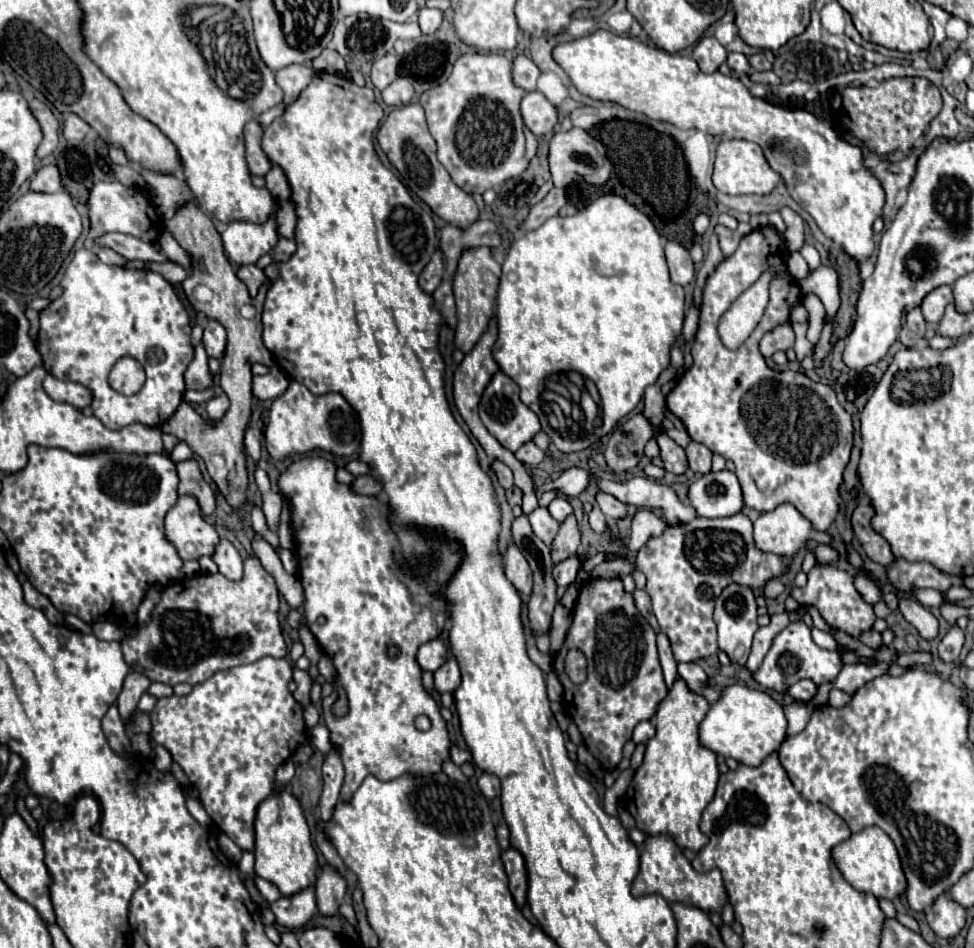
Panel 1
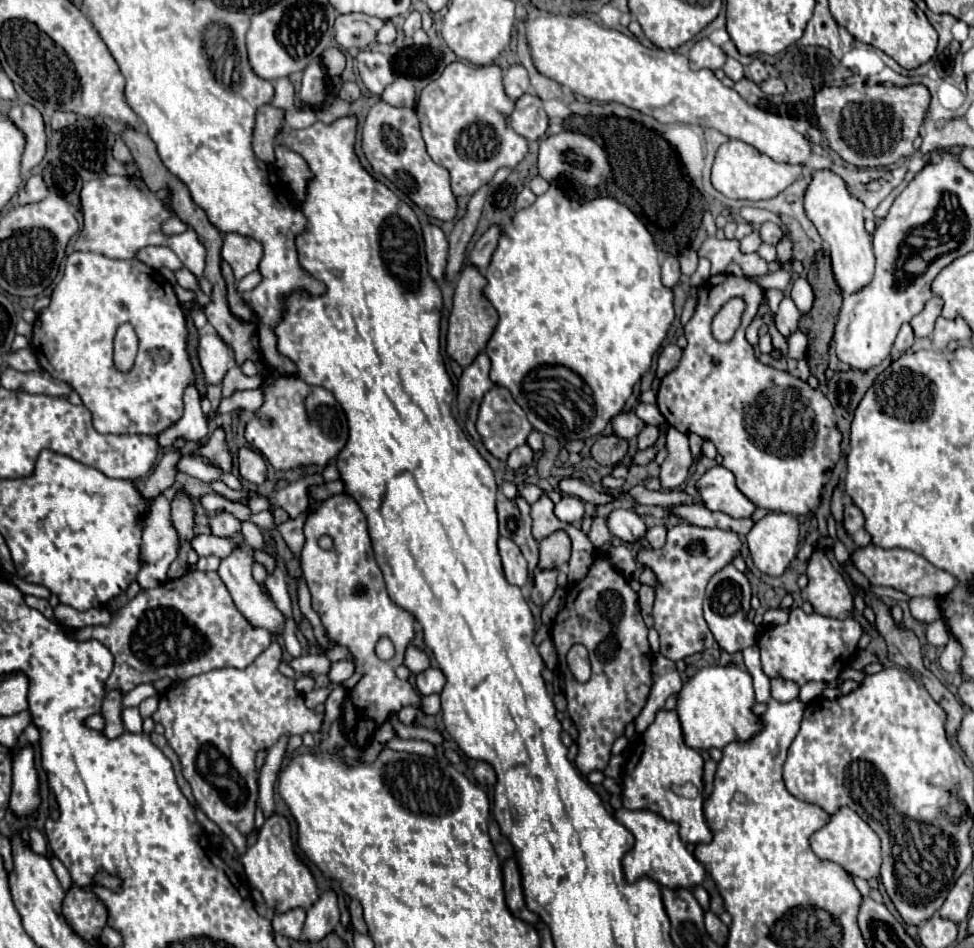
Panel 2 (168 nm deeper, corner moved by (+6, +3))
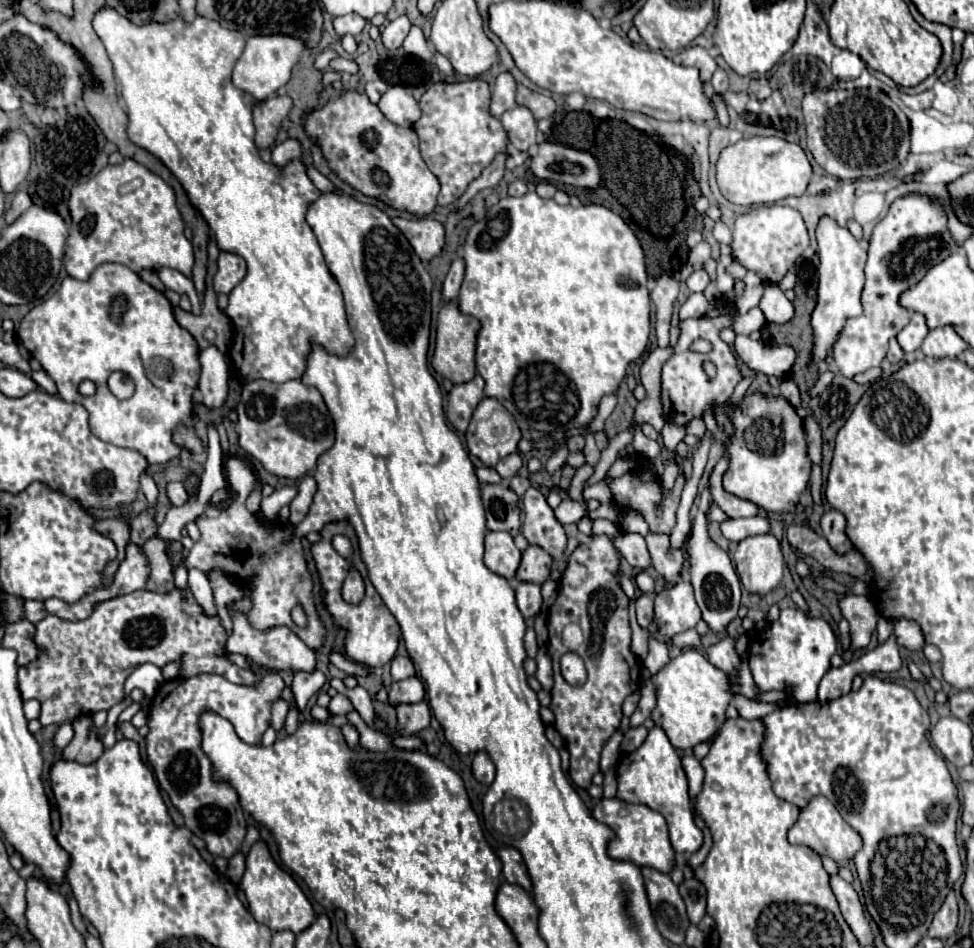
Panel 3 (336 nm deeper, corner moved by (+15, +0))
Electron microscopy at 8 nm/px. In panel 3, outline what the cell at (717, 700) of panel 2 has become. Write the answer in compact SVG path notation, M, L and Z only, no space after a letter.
M696 648L682 650L676 658L652 676L656 692L656 708L652 710L652 720L660 726L674 748L692 748L700 742L708 742L710 736L722 726L724 712L732 694L728 694L728 682L724 682L724 672L710 664L710 660Z

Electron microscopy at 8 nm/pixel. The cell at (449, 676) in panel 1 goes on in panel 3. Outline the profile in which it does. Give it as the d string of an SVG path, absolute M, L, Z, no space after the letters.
M418 676L400 680L400 682L392 682L390 690L388 690L388 700L392 706L398 704L416 704L420 700L424 700L424 686L420 682Z

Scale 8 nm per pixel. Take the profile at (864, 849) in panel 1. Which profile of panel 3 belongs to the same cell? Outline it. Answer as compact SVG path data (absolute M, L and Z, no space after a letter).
M814 796L804 808L800 808L798 820L788 830L788 840L792 844L804 844L816 850L820 856L830 856L838 864L846 864L846 860L854 858L856 850L860 850L860 834L856 834L856 830L844 822L836 806L824 796Z

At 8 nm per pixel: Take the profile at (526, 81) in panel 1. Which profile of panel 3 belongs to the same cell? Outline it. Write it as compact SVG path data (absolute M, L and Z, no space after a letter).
M502 72L494 84L490 114L500 118L506 110L512 110L516 106L514 98L516 98L516 82L514 82L510 72Z

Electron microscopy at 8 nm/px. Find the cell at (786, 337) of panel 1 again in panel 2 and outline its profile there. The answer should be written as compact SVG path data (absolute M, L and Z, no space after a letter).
M785 297L779 305L779 311L775 313L775 327L783 337L789 337L799 327L799 309L791 301L791 297Z

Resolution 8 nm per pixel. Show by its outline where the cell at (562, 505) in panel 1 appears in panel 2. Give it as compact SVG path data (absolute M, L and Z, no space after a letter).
M563 495L561 501L555 505L555 515L563 523L579 523L583 517L583 503L579 497Z

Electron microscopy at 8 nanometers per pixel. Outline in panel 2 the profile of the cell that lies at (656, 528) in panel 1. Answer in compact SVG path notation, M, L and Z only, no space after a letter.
M651 527L651 529L647 529L645 539L651 547L661 547L661 543L665 543L665 533L667 533L665 527Z

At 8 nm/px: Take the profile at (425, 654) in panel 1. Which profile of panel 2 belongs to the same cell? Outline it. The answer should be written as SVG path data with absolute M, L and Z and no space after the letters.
M409 645L407 651L405 651L405 665L417 675L417 673L425 671L431 665L431 659L429 659L429 655L425 651L417 649L415 645Z

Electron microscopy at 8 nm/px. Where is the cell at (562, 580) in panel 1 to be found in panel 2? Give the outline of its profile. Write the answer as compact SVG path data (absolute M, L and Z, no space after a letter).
M537 569L537 575L535 575L535 583L533 583L533 593L531 593L531 599L535 605L545 605L557 585L555 585L555 579L557 579L557 569Z

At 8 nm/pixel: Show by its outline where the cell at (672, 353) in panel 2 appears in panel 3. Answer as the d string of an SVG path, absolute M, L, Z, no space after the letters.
M662 274L656 280L656 288L652 292L652 302L656 308L656 338L658 346L668 346L668 330L674 312L674 304L678 298L678 282L670 274Z

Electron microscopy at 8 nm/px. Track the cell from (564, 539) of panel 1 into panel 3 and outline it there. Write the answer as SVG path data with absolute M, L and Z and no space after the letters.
M528 546L522 552L522 562L518 566L516 580L542 584L550 576L550 566L552 566L552 558L550 558L548 552L544 552L538 546Z

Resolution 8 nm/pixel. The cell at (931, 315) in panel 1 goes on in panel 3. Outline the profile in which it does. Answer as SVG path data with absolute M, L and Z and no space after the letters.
M912 314L908 326L896 336L896 340L898 340L898 344L904 352L914 352L914 350L920 348L926 334L928 334L928 328L926 328L924 316L922 314Z

